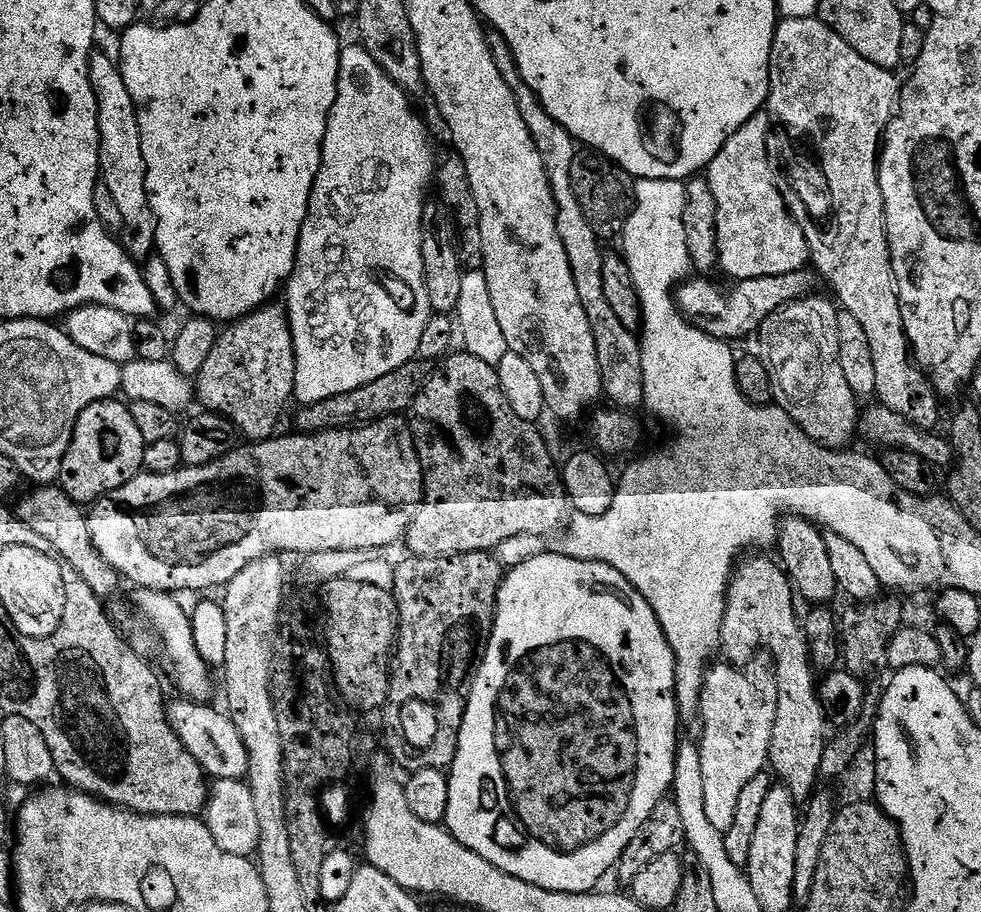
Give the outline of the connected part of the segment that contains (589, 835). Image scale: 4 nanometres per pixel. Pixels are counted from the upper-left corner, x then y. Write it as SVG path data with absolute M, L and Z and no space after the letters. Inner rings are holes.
M545 554L535 556L529 560L523 560L521 564L515 565L505 575L504 583L500 585L500 593L496 599L496 624L492 627L492 637L488 643L486 656L481 662L480 669L476 675L476 681L472 687L472 693L466 706L466 714L462 722L462 730L458 738L458 750L456 757L448 772L448 785L450 786L450 802L446 810L446 827L452 833L452 837L462 846L474 850L474 854L482 854L486 862L498 866L498 870L506 870L506 874L514 874L514 878L522 878L522 882L534 882L534 886L542 886L546 890L558 890L559 892L591 892L597 887L596 884L608 871L615 869L620 863L620 855L630 846L630 838L638 834L648 823L650 814L658 802L669 795L673 787L675 778L675 760L678 737L676 731L681 731L680 712L676 708L676 654L646 598L637 588L624 577L621 572L614 570L614 566L603 564L597 560L575 560L569 556L557 556L555 554Z

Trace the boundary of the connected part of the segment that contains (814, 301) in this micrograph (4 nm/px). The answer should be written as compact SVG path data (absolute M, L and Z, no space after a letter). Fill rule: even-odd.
M813 294L795 300L785 308L779 308L770 318L761 324L758 339L764 343L764 360L770 370L771 385L774 386L775 405L791 418L808 437L824 448L832 451L847 449L859 429L860 404L857 396L850 389L850 384L843 373L841 346L838 339L838 318L841 309L831 299Z

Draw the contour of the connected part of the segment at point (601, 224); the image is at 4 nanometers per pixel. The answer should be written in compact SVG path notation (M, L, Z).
M595 150L577 151L574 166L570 170L574 182L574 198L586 214L586 222L594 226L601 241L608 242L611 236L619 237L624 231L624 223L636 205L636 180L626 170L622 170L613 160Z

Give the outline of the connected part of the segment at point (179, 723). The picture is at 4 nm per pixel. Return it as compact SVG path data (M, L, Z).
M176 698L168 704L168 720L172 728L184 743L184 748L194 758L209 777L216 780L244 780L248 774L248 751L242 742L242 734L238 734L238 726L234 726L227 711L208 708L207 703Z

